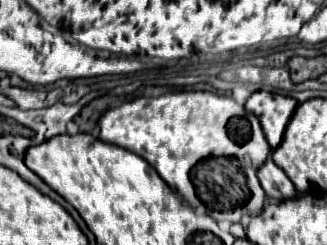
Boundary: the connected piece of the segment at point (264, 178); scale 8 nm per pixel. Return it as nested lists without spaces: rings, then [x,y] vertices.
[[[268,158],[260,168],[258,168],[258,180],[266,192],[268,198],[278,198],[278,200],[286,200],[286,198],[294,198],[296,196],[296,188],[294,184],[288,180],[288,176],[284,174],[282,168],[278,168],[272,158]]]

